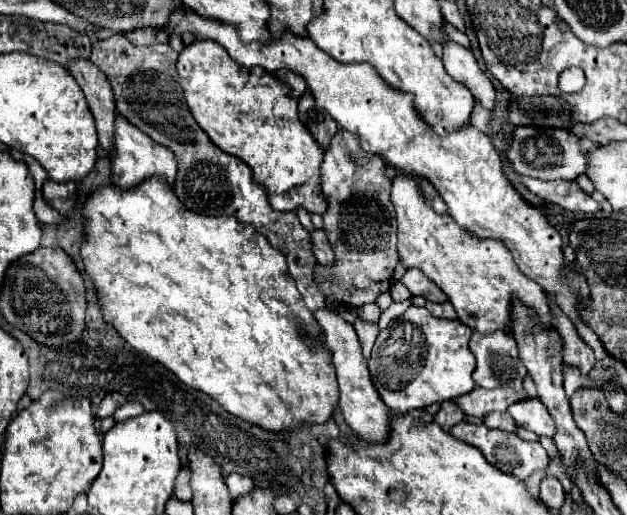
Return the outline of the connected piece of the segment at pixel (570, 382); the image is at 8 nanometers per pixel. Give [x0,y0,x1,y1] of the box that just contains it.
[563,366,593,396]

